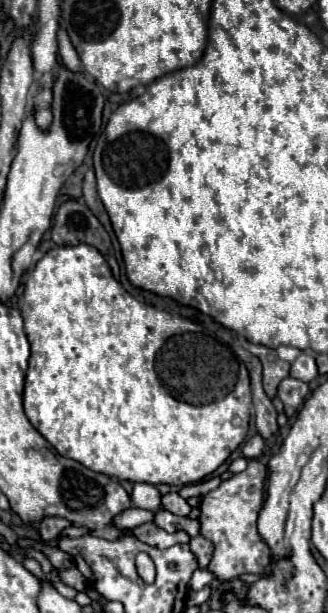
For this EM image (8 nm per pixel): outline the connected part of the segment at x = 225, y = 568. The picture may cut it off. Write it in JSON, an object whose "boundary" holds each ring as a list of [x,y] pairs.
{"boundary":[[[248,460],[248,468],[224,480],[216,490],[208,492],[200,504],[202,536],[214,542],[214,556],[208,568],[220,580],[230,580],[242,574],[260,574],[270,564],[270,548],[258,534],[258,512],[262,508],[266,468],[258,460]]]}

